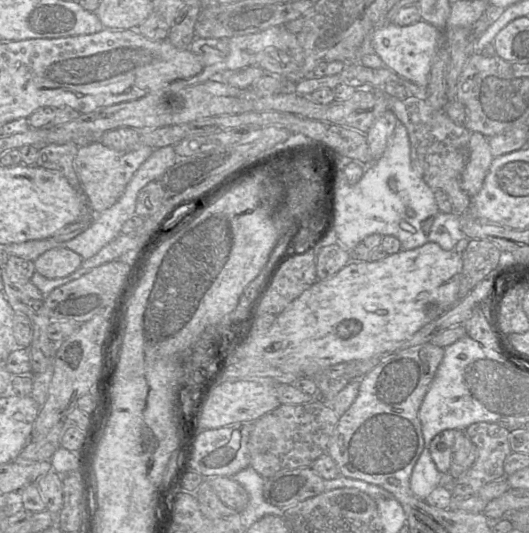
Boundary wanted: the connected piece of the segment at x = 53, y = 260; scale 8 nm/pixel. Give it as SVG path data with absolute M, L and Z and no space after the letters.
M53 248L34 260L37 273L49 279L64 278L75 272L83 258L67 248Z

